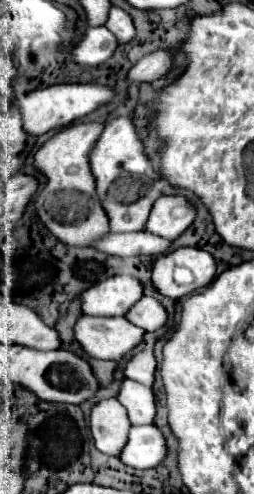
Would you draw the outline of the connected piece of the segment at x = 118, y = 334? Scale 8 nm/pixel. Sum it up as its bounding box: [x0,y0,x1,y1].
[74,316,144,360]

